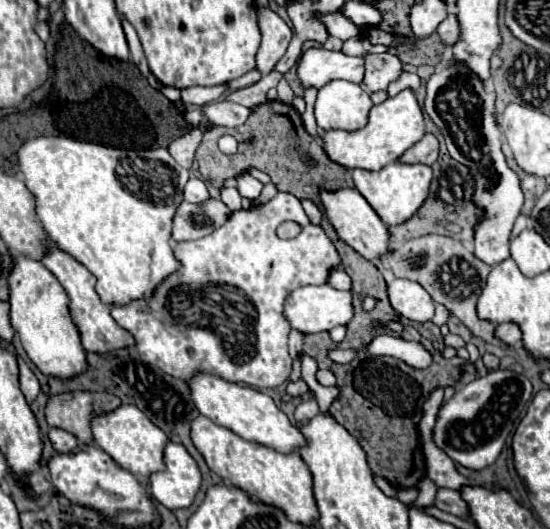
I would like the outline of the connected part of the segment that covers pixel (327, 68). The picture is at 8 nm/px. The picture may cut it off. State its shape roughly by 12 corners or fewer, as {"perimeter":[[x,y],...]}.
{"perimeter":[[309,48],[297,62],[307,88],[361,84],[363,58]]}

